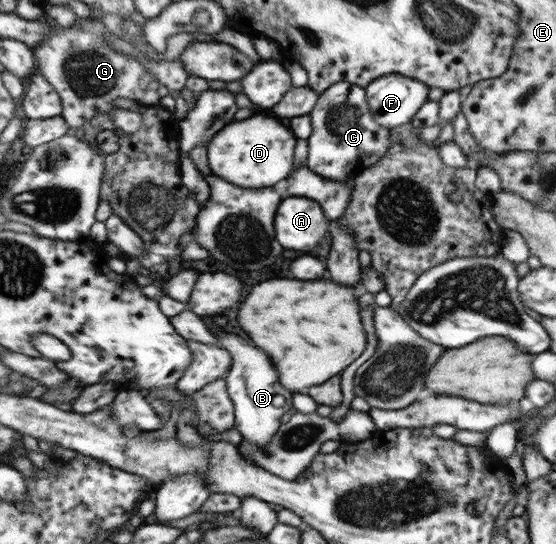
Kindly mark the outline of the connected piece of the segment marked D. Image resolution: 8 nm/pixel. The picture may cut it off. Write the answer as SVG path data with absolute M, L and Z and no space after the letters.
M254 115L250 119L230 123L220 133L216 133L212 143L208 145L208 161L210 169L218 177L224 177L224 181L254 189L272 187L290 175L294 167L294 145L294 133L288 131L282 123L272 117Z

